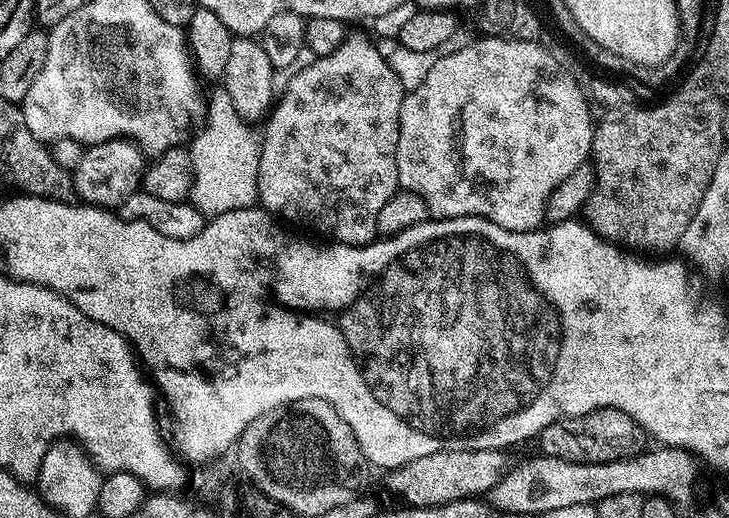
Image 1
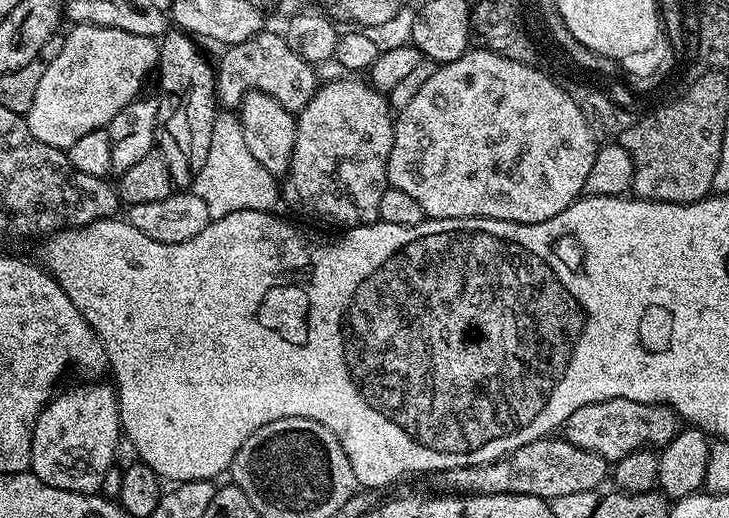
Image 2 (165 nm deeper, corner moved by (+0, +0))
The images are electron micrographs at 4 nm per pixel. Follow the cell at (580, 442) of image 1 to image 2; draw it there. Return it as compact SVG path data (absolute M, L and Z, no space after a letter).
M610 398L602 402L594 402L586 406L578 406L570 418L562 426L563 439L574 446L582 446L582 450L590 450L603 460L615 462L626 458L626 454L634 454L639 448L660 450L676 436L682 428L682 421L675 410L666 404L647 404L646 402L630 402L630 398Z

